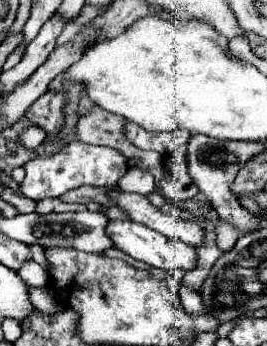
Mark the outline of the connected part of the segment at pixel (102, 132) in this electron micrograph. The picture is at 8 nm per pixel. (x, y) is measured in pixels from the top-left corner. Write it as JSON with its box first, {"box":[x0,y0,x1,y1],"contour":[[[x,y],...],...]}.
{"box":[75,106,163,168],"contour":[[[93,106],[85,116],[79,118],[79,122],[75,126],[75,136],[79,138],[79,142],[119,148],[127,159],[140,158],[147,168],[152,166],[163,168],[163,155],[131,146],[123,134],[125,122],[123,117],[103,110],[99,106]]]}

